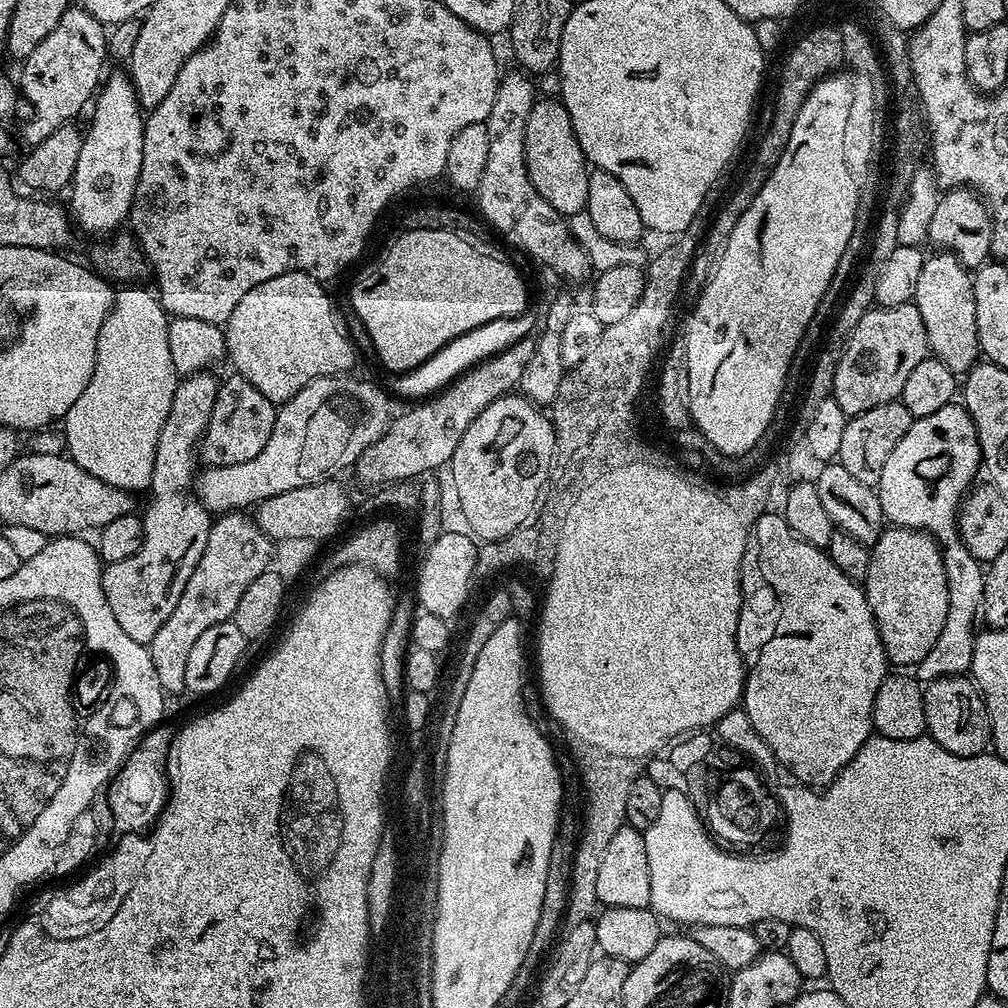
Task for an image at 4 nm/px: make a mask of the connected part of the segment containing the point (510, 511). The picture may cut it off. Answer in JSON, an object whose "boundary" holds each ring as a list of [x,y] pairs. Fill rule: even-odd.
{"boundary":[[[505,394],[500,396],[466,430],[462,442],[458,442],[458,450],[454,450],[450,461],[452,480],[455,492],[460,499],[463,518],[470,522],[471,535],[481,541],[502,540],[527,524],[535,513],[540,501],[540,492],[546,482],[547,471],[550,470],[551,452],[556,445],[556,435],[552,429],[552,421],[544,416],[537,405],[530,403],[525,396]]]}

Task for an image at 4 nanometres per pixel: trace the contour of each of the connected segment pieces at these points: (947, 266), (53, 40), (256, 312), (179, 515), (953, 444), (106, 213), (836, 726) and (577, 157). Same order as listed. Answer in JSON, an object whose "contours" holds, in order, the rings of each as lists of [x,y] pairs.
{"contours":[[[[932,255],[925,259],[922,274],[918,274],[914,303],[918,314],[922,314],[922,322],[926,326],[931,355],[946,366],[950,366],[952,372],[967,374],[982,356],[973,277],[955,255]]],[[[70,6],[58,18],[58,26],[34,46],[34,50],[26,57],[23,57],[22,64],[24,69],[18,78],[18,88],[22,93],[23,99],[28,99],[32,103],[32,117],[24,124],[24,140],[28,146],[35,146],[43,142],[48,135],[54,134],[62,125],[75,121],[75,116],[89,107],[90,101],[97,95],[98,89],[102,84],[100,71],[104,68],[104,60],[108,53],[108,35],[105,25],[100,20],[79,6]]],[[[287,272],[278,274],[278,278],[270,278],[270,282],[262,282],[262,286],[254,286],[234,306],[234,314],[230,314],[224,329],[224,347],[227,359],[232,359],[235,371],[250,386],[262,390],[266,398],[274,405],[281,405],[294,398],[302,386],[314,382],[314,378],[342,376],[353,371],[356,364],[356,348],[348,341],[344,333],[344,324],[328,297],[328,292],[321,281],[304,272]]],[[[211,371],[191,372],[174,390],[174,402],[170,402],[168,421],[162,426],[156,447],[150,481],[152,501],[142,512],[142,550],[123,562],[107,565],[101,574],[102,590],[114,612],[117,629],[145,646],[158,634],[162,622],[170,618],[174,606],[178,606],[178,598],[182,598],[182,590],[186,590],[186,582],[190,582],[190,574],[194,574],[194,566],[198,566],[198,558],[206,550],[206,538],[210,538],[213,517],[189,492],[198,472],[198,445],[204,438],[210,410],[214,410],[216,392],[221,386],[221,381],[208,372]]],[[[953,402],[942,406],[942,410],[934,410],[934,414],[922,416],[913,419],[910,430],[906,430],[906,434],[902,438],[902,442],[898,442],[898,446],[894,446],[894,454],[890,454],[890,459],[886,461],[885,468],[882,469],[882,478],[878,485],[878,495],[882,502],[882,510],[884,511],[884,519],[889,525],[899,526],[902,528],[915,528],[917,532],[926,532],[932,537],[933,541],[938,545],[944,557],[944,573],[948,579],[948,593],[950,594],[950,610],[946,610],[946,622],[942,625],[942,634],[938,634],[938,642],[934,642],[934,650],[930,650],[930,654],[926,654],[926,658],[922,658],[922,662],[915,665],[914,676],[920,682],[937,680],[939,676],[959,676],[967,673],[972,666],[972,655],[974,654],[974,646],[976,645],[976,637],[978,635],[978,627],[976,628],[976,620],[978,624],[978,613],[981,611],[984,603],[984,574],[985,569],[982,567],[981,561],[976,560],[970,550],[965,546],[960,538],[958,531],[958,513],[960,505],[964,502],[964,497],[968,495],[973,487],[972,479],[976,476],[976,471],[982,468],[982,451],[980,448],[980,435],[976,432],[976,423],[972,421],[972,416],[963,403]]],[[[116,72],[112,77],[105,79],[103,81],[102,87],[99,89],[98,95],[94,100],[94,107],[91,109],[92,112],[92,121],[88,124],[87,130],[83,133],[83,140],[81,142],[81,150],[78,152],[78,160],[76,169],[73,172],[72,180],[70,183],[70,191],[72,190],[72,208],[70,204],[70,212],[74,217],[76,215],[75,223],[78,225],[80,223],[80,228],[84,232],[88,232],[94,228],[112,228],[115,229],[119,227],[120,223],[127,221],[129,219],[130,213],[132,211],[132,199],[136,193],[136,187],[138,186],[138,174],[142,170],[142,142],[144,141],[144,121],[145,117],[142,115],[142,109],[140,106],[140,99],[136,97],[136,86],[132,83],[131,79],[127,75],[124,76],[120,72]]],[[[768,510],[758,518],[755,524],[754,550],[760,556],[760,560],[764,560],[764,572],[768,572],[768,580],[772,580],[772,584],[776,584],[776,592],[780,592],[780,600],[784,600],[784,620],[780,620],[780,636],[776,636],[776,640],[772,640],[772,644],[768,644],[768,648],[764,648],[764,657],[760,660],[760,668],[751,668],[747,673],[744,681],[742,707],[748,716],[749,725],[759,734],[762,742],[766,742],[777,765],[779,763],[785,764],[796,775],[793,777],[797,781],[809,786],[827,786],[851,762],[854,754],[858,754],[858,750],[862,750],[862,746],[868,741],[869,736],[873,735],[872,707],[879,687],[882,686],[883,680],[889,676],[890,661],[884,653],[868,599],[864,597],[863,587],[857,581],[846,578],[846,574],[842,574],[842,570],[838,570],[838,566],[834,566],[834,562],[828,557],[825,549],[810,546],[810,542],[795,536],[779,511]]],[[[537,99],[524,132],[525,165],[529,178],[536,184],[542,198],[565,218],[585,211],[588,206],[588,174],[590,165],[574,134],[570,114],[559,99]]]]}

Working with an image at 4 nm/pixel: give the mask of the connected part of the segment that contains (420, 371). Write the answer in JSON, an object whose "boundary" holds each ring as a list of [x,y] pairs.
{"boundary":[[[526,310],[517,316],[512,316],[510,319],[495,319],[494,322],[483,324],[480,327],[475,327],[474,330],[468,331],[464,335],[460,335],[456,339],[452,339],[450,343],[447,343],[442,350],[432,355],[426,362],[420,364],[418,367],[401,373],[398,377],[395,377],[394,390],[402,398],[406,400],[412,400],[408,402],[414,402],[417,400],[424,400],[437,395],[440,391],[443,391],[448,385],[450,385],[457,377],[463,372],[467,372],[474,365],[479,364],[483,360],[487,360],[489,357],[496,355],[499,352],[508,348],[511,344],[516,344],[518,341],[527,339],[531,334],[536,324],[536,316],[532,313],[532,310]]]}

